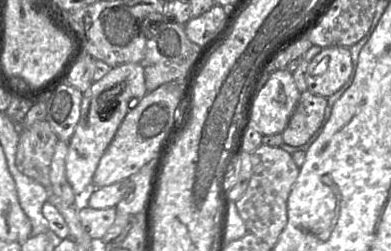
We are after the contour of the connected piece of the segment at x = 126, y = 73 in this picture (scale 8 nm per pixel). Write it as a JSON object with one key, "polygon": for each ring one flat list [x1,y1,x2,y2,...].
{"polygon":[[136,63,111,68,102,79,93,82,83,93,80,118,68,142,65,162,67,180,74,193,79,196,80,205,87,206,87,198,95,189,92,185,95,170,128,113,130,100,142,99,147,93,143,67]]}

